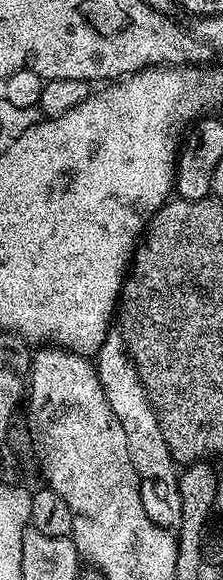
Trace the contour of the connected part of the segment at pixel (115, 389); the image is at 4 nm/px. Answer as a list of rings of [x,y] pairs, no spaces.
[[[106,340],[101,345],[101,349],[95,358],[95,369],[97,379],[101,382],[103,392],[109,401],[111,412],[123,424],[127,432],[127,444],[131,452],[131,460],[137,469],[137,475],[141,481],[141,503],[147,512],[147,516],[157,526],[166,528],[177,528],[181,525],[181,497],[179,496],[179,477],[178,463],[173,461],[173,452],[169,449],[167,440],[161,431],[161,425],[157,419],[157,411],[153,408],[153,401],[149,398],[149,390],[143,384],[139,376],[137,366],[134,365],[132,358],[129,357],[124,345],[120,341]]]

